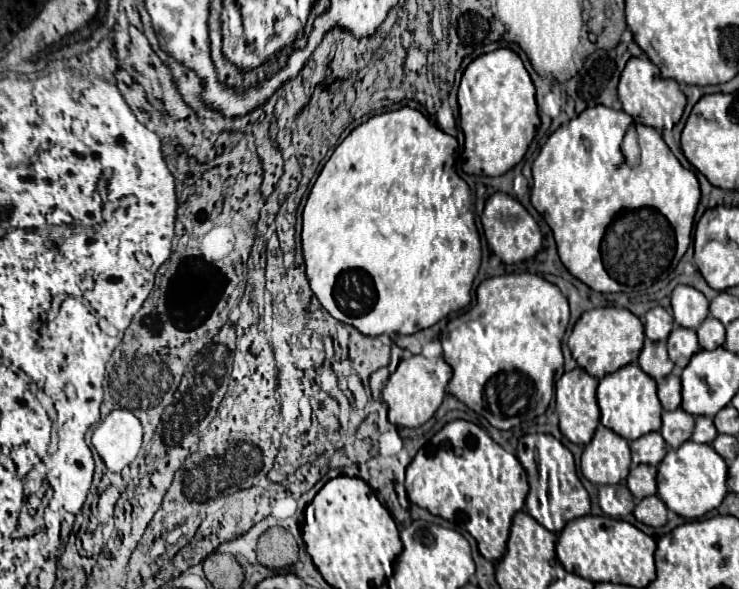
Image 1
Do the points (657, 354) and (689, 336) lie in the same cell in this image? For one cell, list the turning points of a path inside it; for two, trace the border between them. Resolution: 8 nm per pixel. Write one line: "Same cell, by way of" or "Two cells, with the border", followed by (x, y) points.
Two cells, with the border (666, 341), (669, 358), (673, 361), (673, 364), (676, 368)

